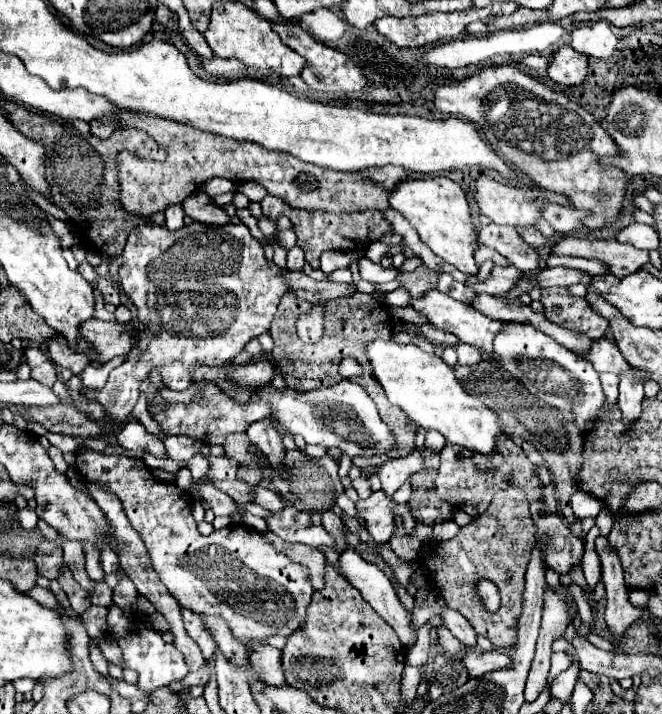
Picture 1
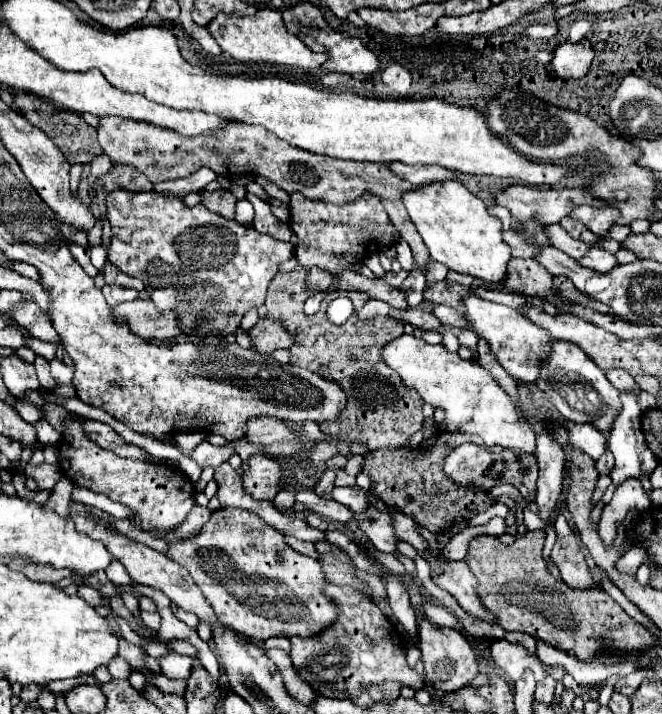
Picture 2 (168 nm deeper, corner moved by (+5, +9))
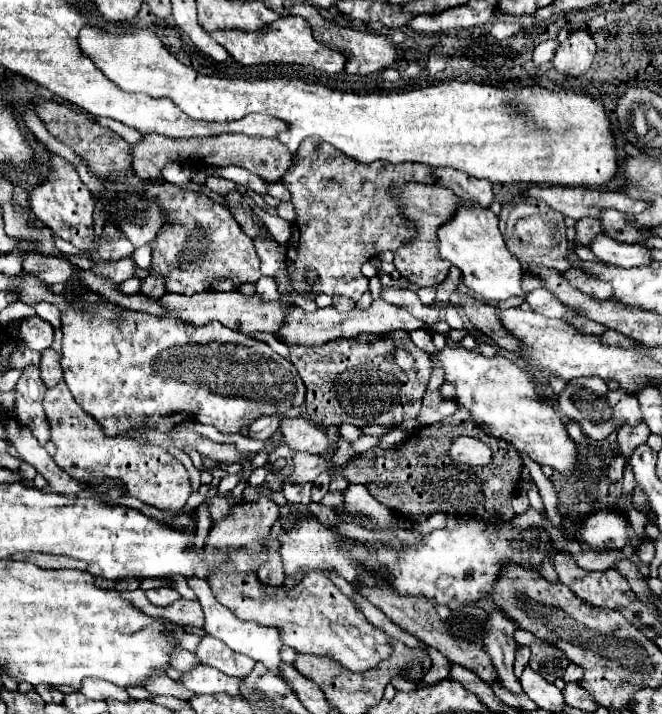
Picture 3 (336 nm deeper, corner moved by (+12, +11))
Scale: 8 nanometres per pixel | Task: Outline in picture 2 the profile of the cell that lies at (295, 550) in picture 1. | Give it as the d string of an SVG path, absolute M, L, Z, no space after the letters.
M325 540L315 542L315 548L321 556L321 566L323 566L327 582L331 582L331 584L349 584L349 586L355 586L357 590L363 590L363 582L359 582L353 576L355 566L351 564L351 560L347 558L347 554L343 550L339 550L337 546L333 546Z

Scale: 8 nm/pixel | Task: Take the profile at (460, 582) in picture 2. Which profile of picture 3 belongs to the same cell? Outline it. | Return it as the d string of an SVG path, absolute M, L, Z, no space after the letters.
M490 612L490 620L486 624L486 638L484 638L484 648L490 654L500 682L504 688L512 690L514 694L520 694L520 682L514 676L512 664L514 664L514 654L516 654L516 642L514 642L514 630L516 626L506 620L498 612Z

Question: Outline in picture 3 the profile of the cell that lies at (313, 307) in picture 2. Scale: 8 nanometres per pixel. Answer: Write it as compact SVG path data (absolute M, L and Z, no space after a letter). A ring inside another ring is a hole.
M320 138L304 140L296 150L292 170L282 178L282 184L292 192L296 208L296 224L292 224L294 244L288 248L288 272L294 286L300 292L314 290L358 302L368 292L360 266L384 250L396 252L416 236L414 222L402 214L398 200L392 196L392 190L406 182L436 184L436 176L426 164L360 164ZM308 270L318 272L316 284L308 286Z

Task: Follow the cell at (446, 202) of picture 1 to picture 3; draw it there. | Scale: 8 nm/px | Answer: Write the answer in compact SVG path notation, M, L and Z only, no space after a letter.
M462 204L454 218L438 228L438 240L440 256L462 270L464 286L470 288L476 296L482 296L486 302L500 302L508 300L510 296L526 296L520 286L520 262L508 252L498 230L498 218L492 214L492 210L480 206L468 208L466 204Z

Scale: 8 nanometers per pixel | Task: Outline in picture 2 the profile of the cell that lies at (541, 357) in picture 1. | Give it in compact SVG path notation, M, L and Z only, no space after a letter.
M571 342L551 344L551 354L543 360L535 386L567 422L591 422L605 434L607 426L611 426L611 418L615 418L615 410L619 410L619 392L607 382L605 372Z

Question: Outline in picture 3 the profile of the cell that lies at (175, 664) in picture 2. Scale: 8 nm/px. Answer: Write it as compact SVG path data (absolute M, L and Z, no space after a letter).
M198 666L188 674L182 674L182 684L190 688L196 694L228 694L228 696L240 696L240 684L242 678L232 678L222 672L218 672L212 666Z

